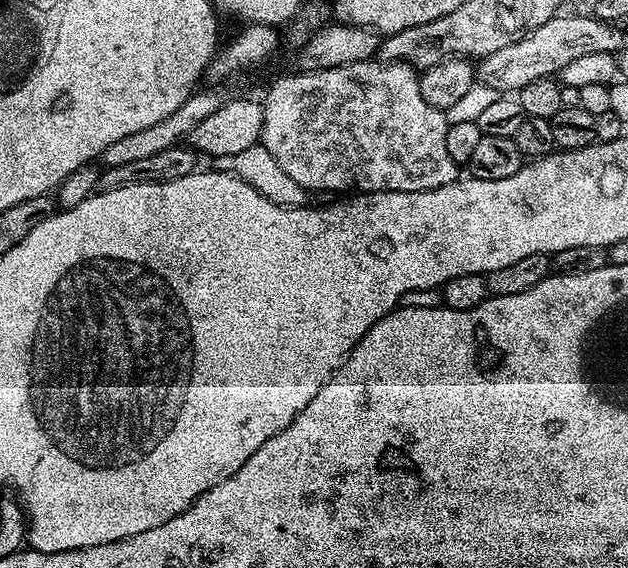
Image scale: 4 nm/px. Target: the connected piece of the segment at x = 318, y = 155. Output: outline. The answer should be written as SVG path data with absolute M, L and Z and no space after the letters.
M377 59L352 63L344 67L297 71L278 77L261 98L264 111L262 140L276 163L291 179L307 191L323 189L342 193L345 189L359 193L376 191L428 191L459 180L460 167L448 155L446 114L432 107L420 95L420 73L405 61L383 63Z

